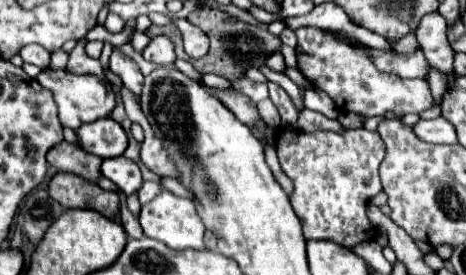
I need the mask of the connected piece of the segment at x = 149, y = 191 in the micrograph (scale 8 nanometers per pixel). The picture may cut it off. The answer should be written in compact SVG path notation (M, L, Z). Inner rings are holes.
M144 182L142 188L138 190L138 200L140 200L140 204L150 202L160 190L162 190L162 186L160 186L158 182Z

